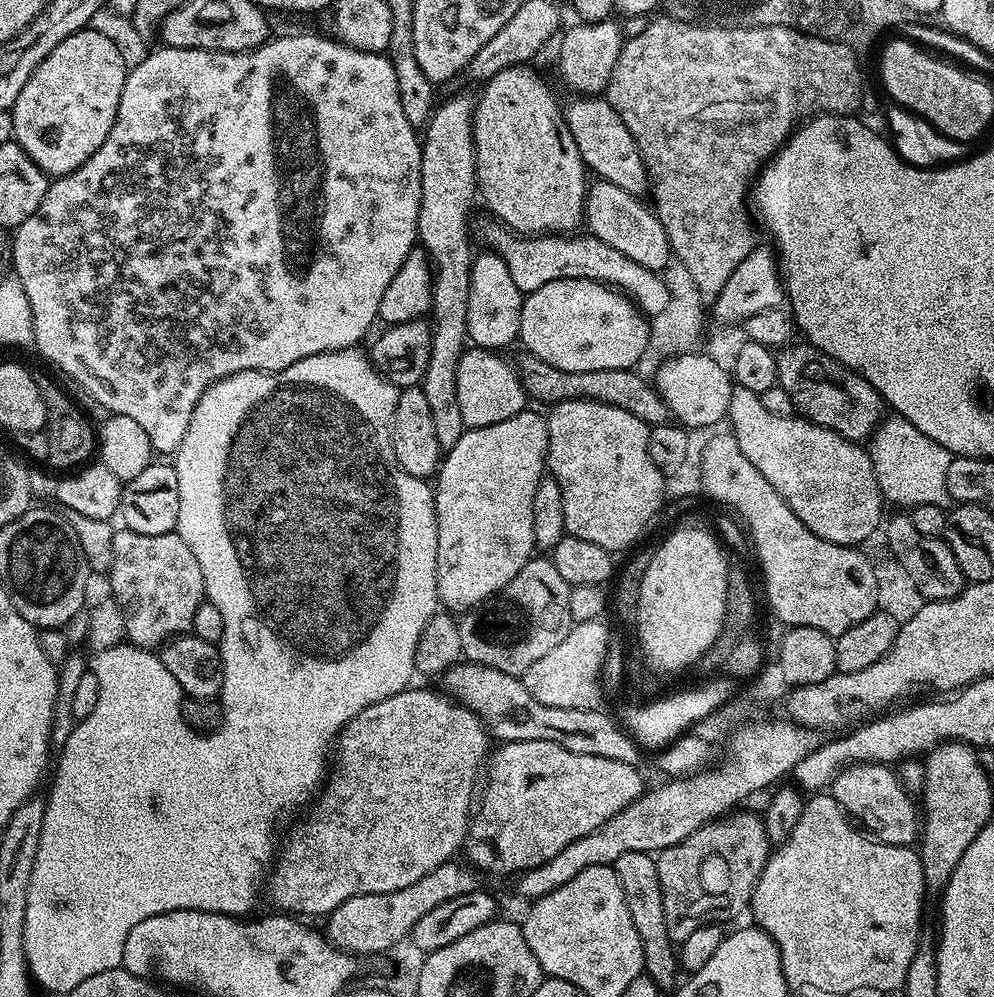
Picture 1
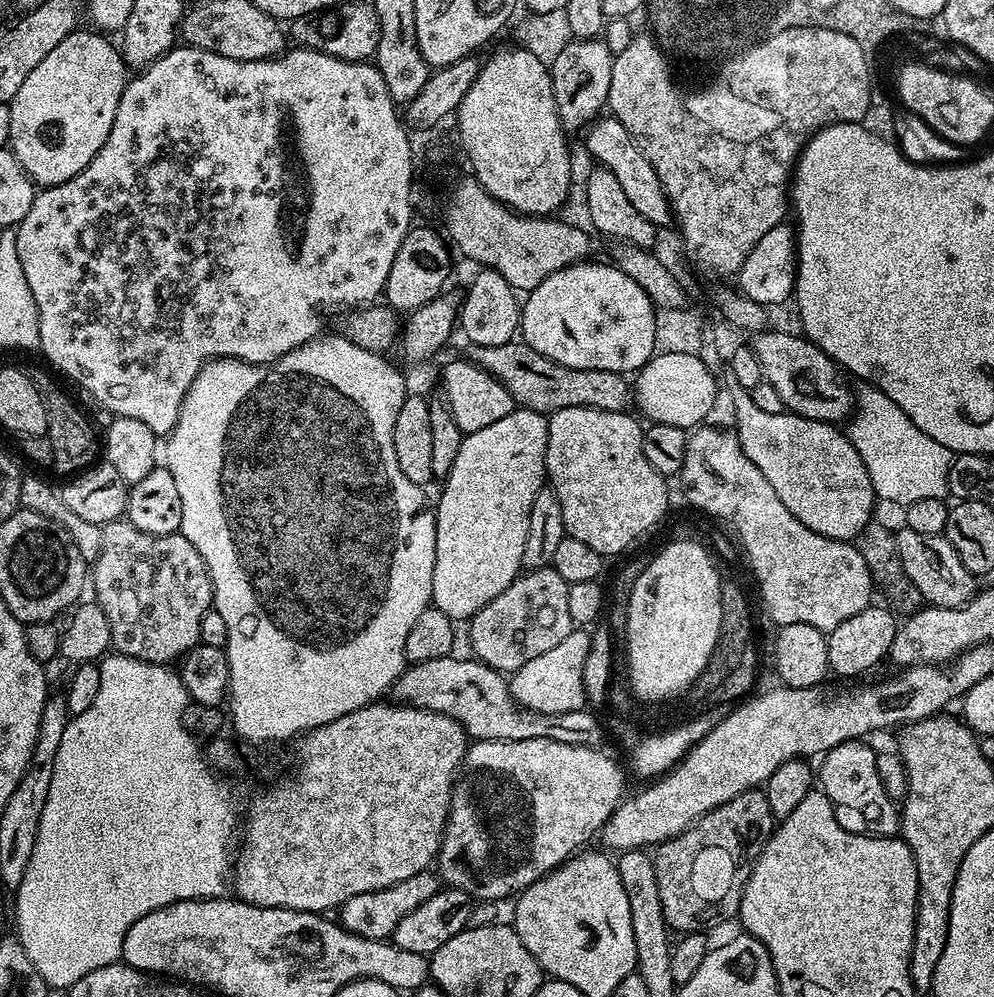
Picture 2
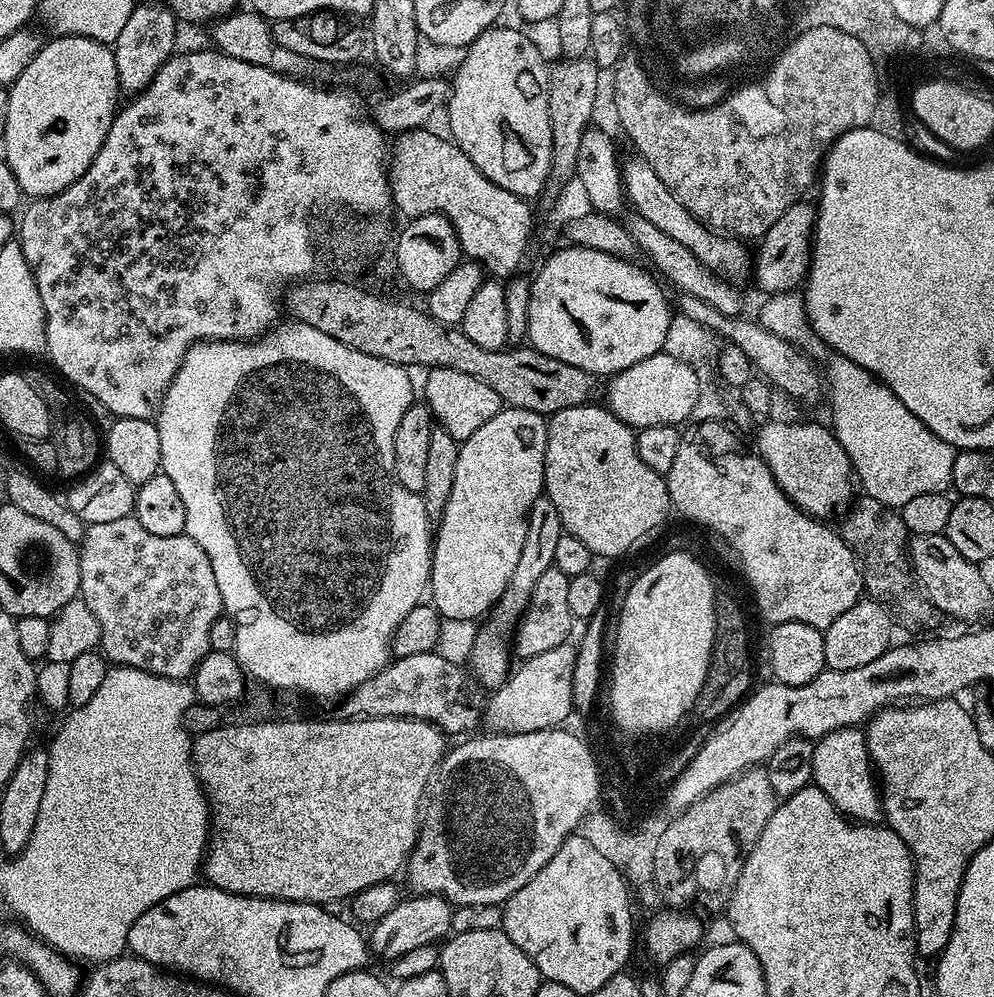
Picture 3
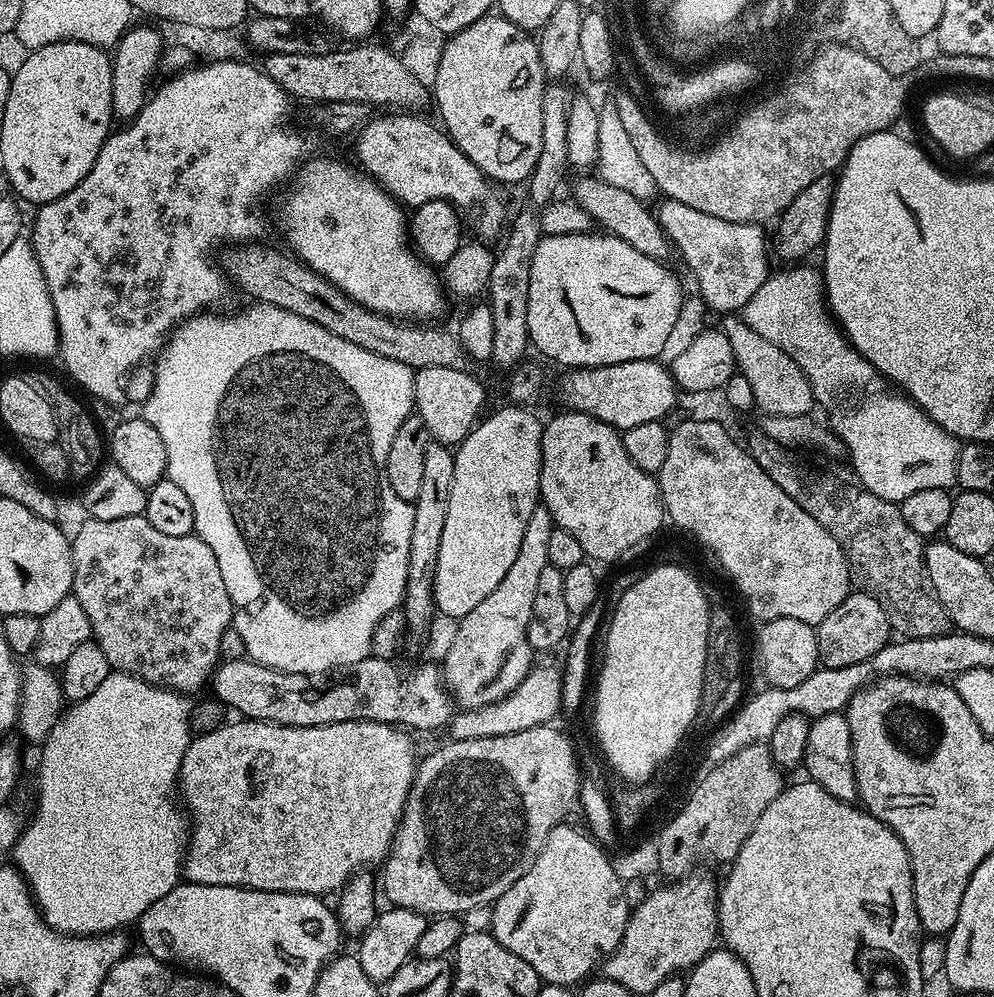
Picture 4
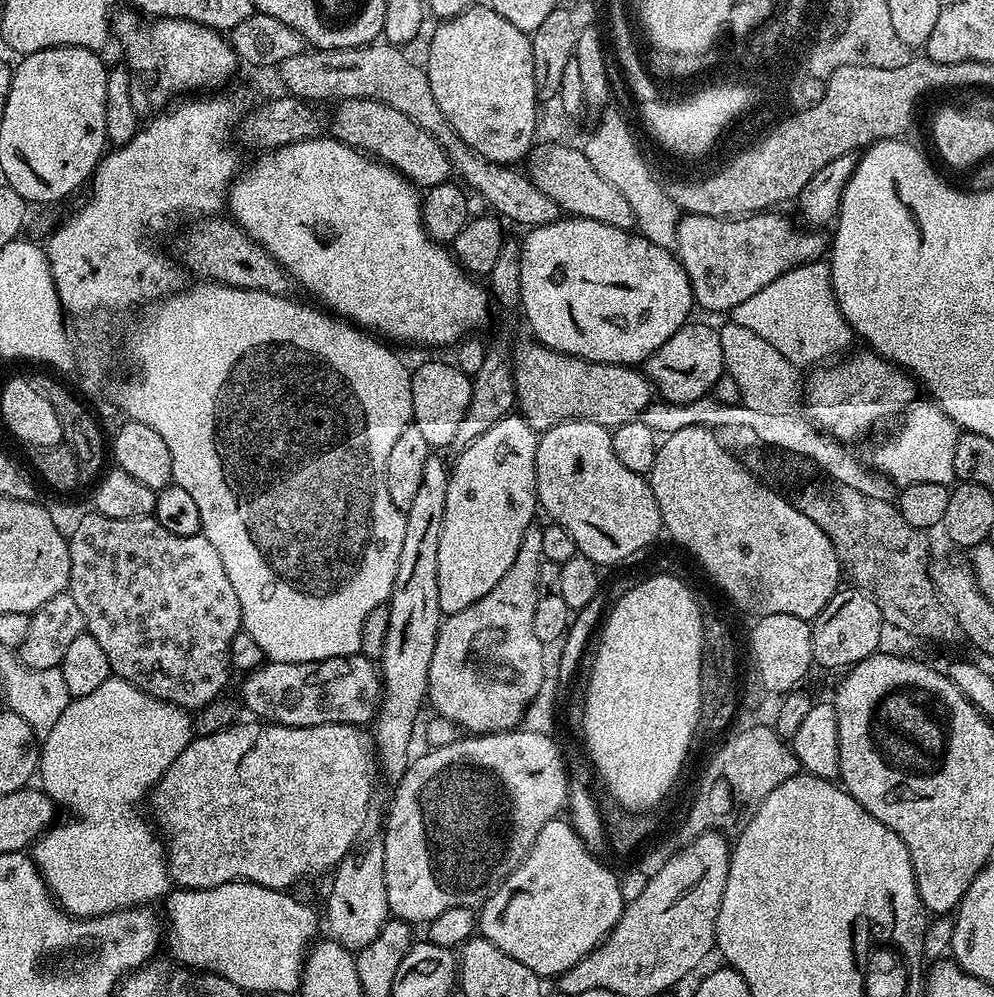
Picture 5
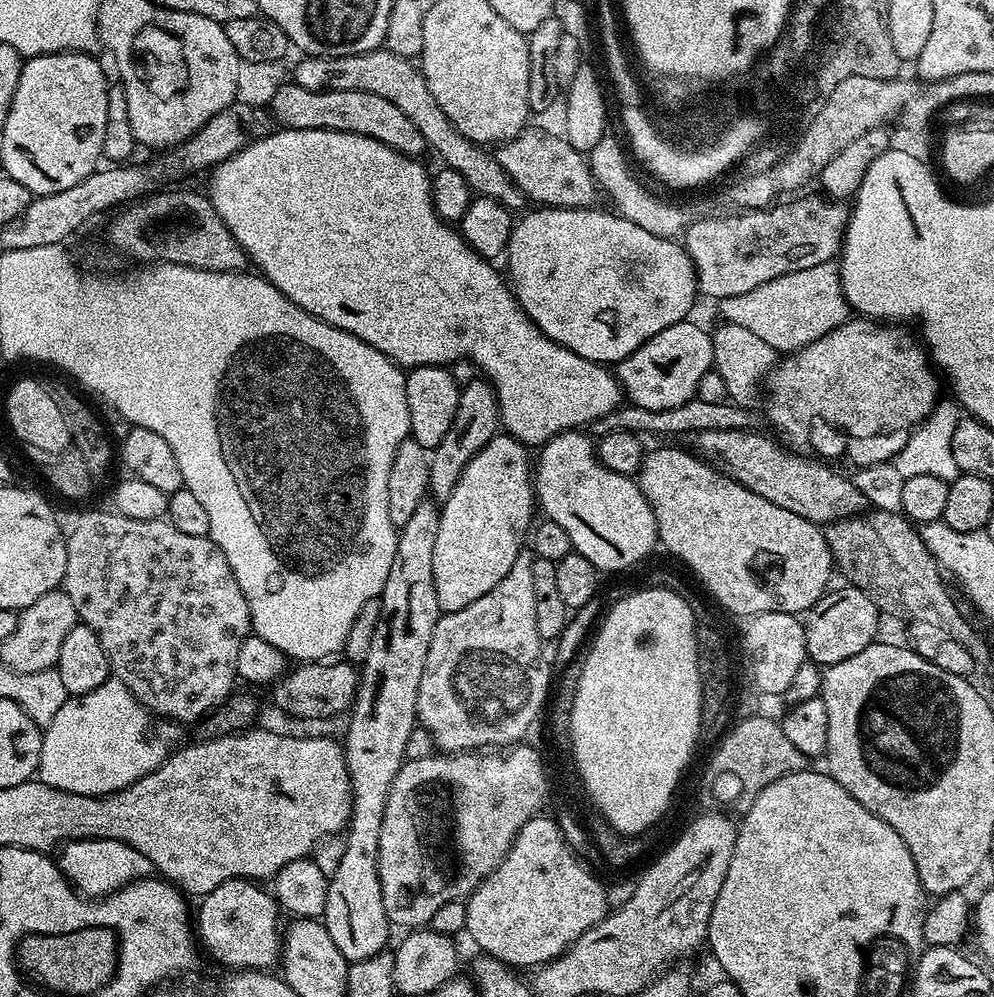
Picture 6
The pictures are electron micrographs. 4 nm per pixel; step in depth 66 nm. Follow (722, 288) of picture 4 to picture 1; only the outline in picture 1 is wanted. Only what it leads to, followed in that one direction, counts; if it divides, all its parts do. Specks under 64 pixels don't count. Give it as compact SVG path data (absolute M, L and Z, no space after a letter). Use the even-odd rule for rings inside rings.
M577 95L562 108L562 118L568 123L570 134L574 134L574 142L578 146L578 154L582 154L584 167L593 177L614 182L614 186L626 190L626 194L643 197L649 191L648 171L642 162L642 154L630 134L626 130L626 122L618 118L614 106L600 96Z

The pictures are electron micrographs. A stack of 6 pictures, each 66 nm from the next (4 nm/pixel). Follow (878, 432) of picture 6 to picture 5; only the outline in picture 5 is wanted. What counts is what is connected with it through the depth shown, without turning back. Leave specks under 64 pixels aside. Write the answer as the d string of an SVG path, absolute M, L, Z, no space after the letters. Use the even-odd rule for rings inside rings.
M871 350L863 351L853 351L847 357L848 364L832 362L817 367L813 371L816 373L806 380L808 420L821 431L843 442L862 439L879 420L890 419L892 412L903 413L917 399L917 381L905 369L897 368Z

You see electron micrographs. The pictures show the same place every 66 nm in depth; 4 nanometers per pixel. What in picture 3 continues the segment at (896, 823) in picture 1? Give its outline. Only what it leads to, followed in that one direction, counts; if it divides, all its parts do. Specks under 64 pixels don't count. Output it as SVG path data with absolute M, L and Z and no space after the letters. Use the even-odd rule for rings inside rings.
M859 727L839 728L813 743L812 784L820 788L847 819L862 824L881 823L882 792L874 777L874 766L868 759L868 741Z

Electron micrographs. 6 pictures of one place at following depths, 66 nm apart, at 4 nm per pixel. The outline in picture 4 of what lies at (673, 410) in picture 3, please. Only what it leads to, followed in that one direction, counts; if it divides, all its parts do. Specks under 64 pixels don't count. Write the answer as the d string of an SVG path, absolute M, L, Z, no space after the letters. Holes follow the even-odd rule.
M659 359L618 362L597 368L574 368L564 384L565 409L584 412L617 430L663 421L677 407L678 389L672 373Z

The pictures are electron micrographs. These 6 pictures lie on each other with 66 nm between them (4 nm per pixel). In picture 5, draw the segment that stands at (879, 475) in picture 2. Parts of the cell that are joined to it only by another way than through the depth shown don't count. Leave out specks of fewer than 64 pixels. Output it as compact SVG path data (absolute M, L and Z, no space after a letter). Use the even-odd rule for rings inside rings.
M824 258L799 264L774 278L774 282L770 282L770 286L762 286L754 298L738 302L738 306L732 308L730 320L770 342L782 357L800 370L804 370L807 364L823 365L839 357L836 356L839 352L847 353L848 346L854 341L852 327L844 321L832 289L832 265ZM916 402L903 413L904 421L893 436L888 436L872 452L871 467L886 475L896 486L905 488L918 482L951 485L956 480L954 446L958 446L961 429L935 402Z

